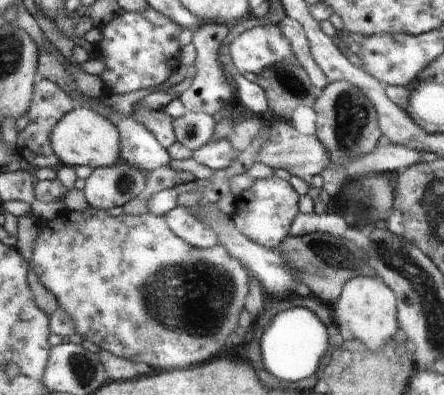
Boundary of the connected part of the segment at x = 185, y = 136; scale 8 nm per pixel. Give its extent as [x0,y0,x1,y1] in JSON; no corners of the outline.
[173,111,216,153]

